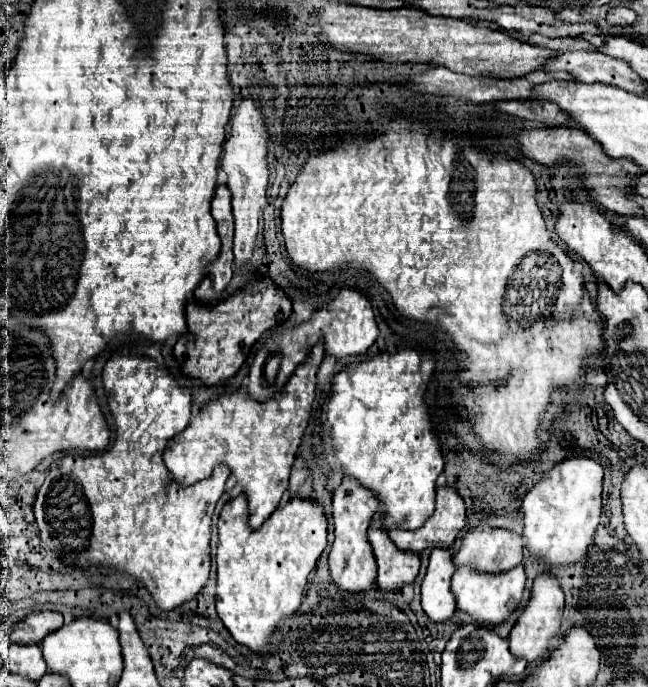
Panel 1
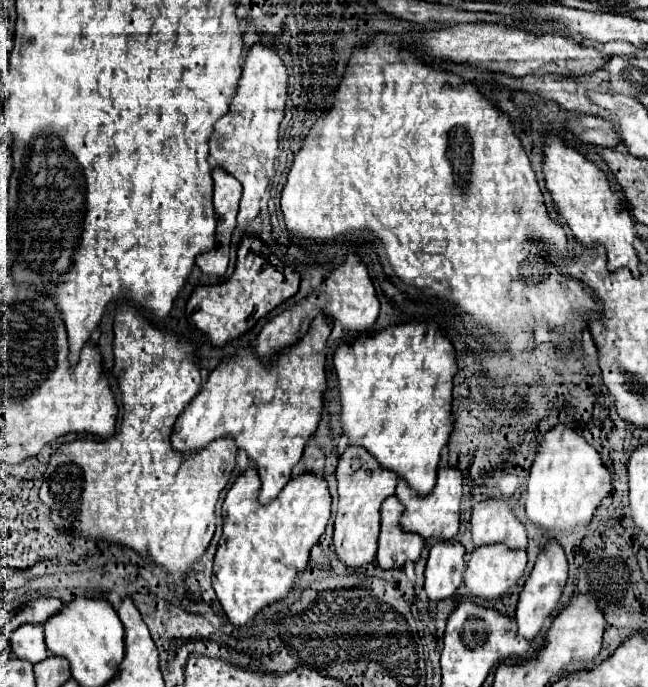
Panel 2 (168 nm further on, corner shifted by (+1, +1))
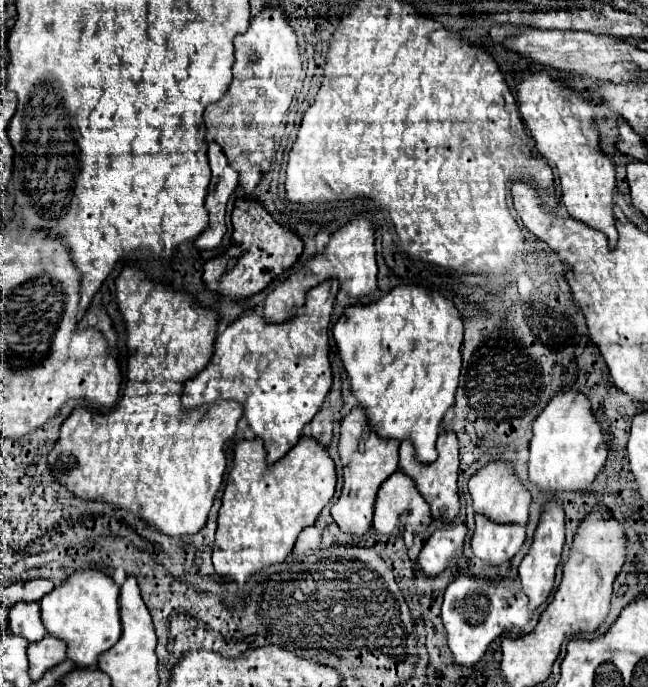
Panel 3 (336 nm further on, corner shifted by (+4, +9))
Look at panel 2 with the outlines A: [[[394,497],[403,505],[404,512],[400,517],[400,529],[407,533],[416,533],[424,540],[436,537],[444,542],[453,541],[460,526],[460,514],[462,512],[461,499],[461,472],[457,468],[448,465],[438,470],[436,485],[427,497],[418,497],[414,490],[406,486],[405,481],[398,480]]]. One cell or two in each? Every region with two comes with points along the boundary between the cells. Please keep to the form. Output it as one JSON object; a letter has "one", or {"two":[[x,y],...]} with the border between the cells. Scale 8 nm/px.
{"A":"one"}

